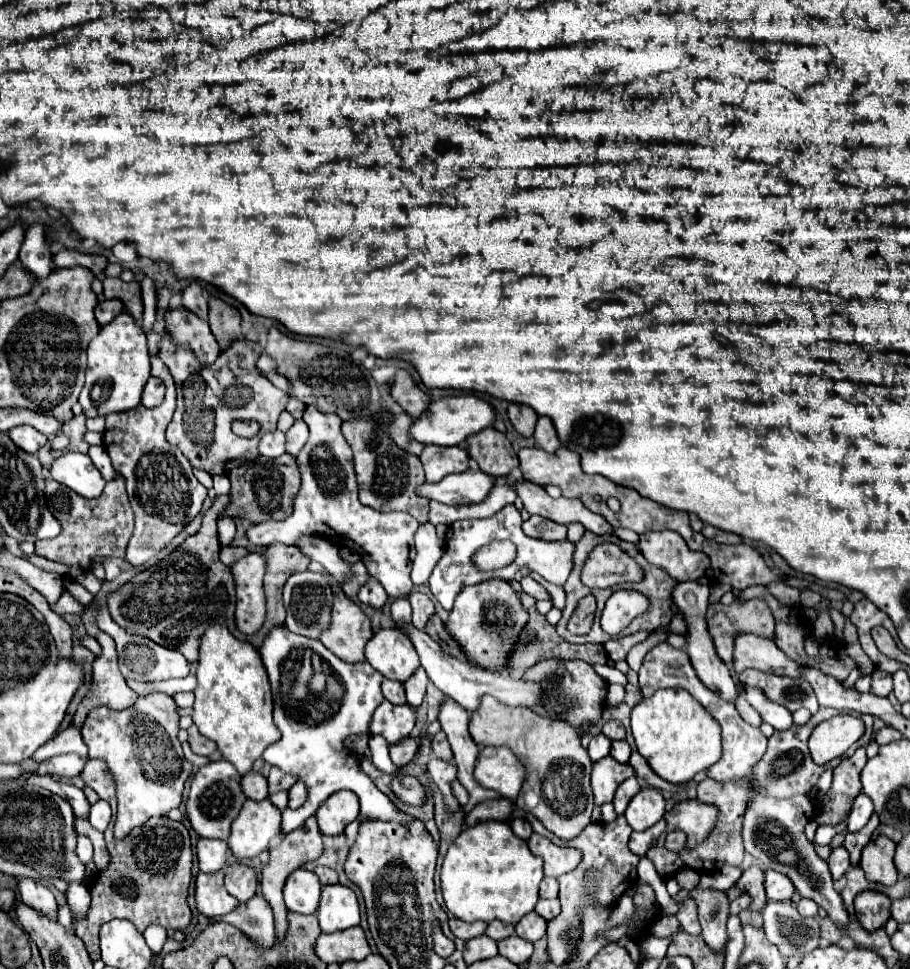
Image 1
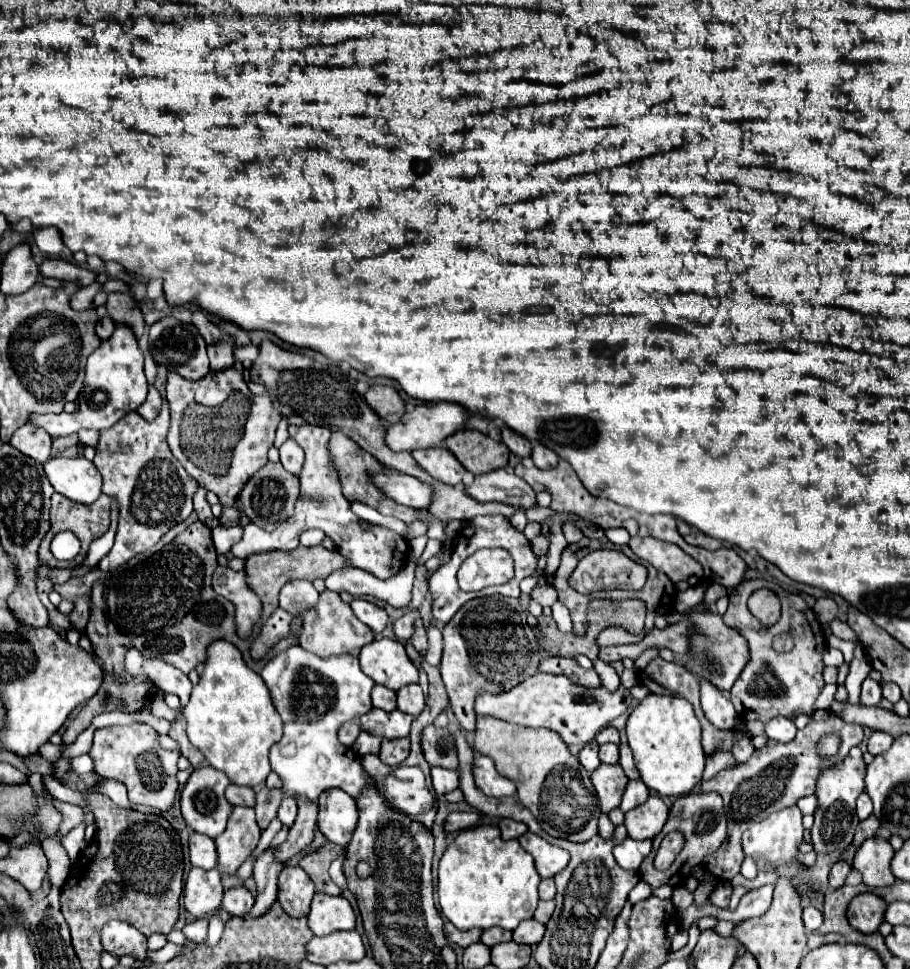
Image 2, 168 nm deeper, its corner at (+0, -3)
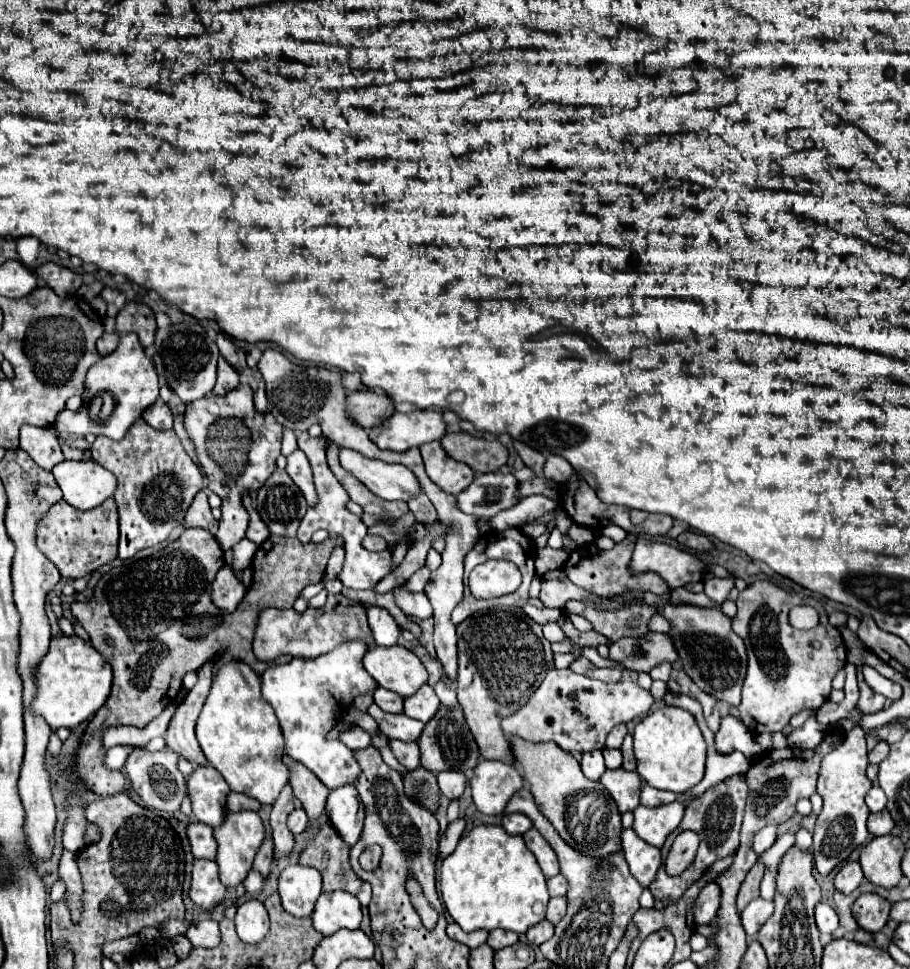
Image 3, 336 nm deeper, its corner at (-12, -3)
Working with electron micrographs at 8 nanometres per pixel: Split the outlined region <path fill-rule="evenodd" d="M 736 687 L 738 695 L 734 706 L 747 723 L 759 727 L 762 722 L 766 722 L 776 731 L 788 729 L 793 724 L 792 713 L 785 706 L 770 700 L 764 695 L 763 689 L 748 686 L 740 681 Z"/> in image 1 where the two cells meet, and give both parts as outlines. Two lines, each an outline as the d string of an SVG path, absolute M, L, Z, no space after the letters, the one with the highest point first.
M740 681L737 682L736 687L738 695L746 698L747 702L759 712L763 722L771 724L775 728L774 730L782 731L790 728L793 724L792 713L785 706L770 700L769 697L764 695L763 689L748 686Z
M737 695L737 697L734 700L734 706L737 708L737 711L739 712L740 716L743 717L743 720L746 720L747 723L759 727L760 724L763 722L763 719L761 719L761 715L759 715L759 712L747 702L746 698L743 698L740 695Z

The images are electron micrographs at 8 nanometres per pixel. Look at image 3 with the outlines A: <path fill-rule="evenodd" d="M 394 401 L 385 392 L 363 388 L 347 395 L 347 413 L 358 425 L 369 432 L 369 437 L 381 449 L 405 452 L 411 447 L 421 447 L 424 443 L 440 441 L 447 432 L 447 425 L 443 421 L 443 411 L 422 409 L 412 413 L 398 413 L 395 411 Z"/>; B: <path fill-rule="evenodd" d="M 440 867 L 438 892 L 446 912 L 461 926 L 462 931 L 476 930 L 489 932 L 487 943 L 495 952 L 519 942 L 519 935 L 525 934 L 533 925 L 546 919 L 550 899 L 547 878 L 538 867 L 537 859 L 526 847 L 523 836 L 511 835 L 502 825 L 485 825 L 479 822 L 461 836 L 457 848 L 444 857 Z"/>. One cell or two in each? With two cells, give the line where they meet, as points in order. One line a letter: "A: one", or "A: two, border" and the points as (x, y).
A: two, border (395, 413), (380, 424), (367, 429)
B: two, border (489, 932), (500, 927), (506, 930), (513, 930), (519, 934)

